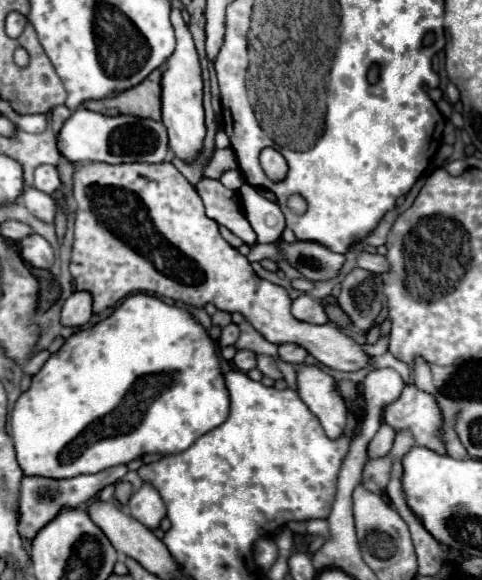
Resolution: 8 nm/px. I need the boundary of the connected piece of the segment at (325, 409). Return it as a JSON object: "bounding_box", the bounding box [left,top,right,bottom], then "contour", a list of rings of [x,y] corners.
{"bounding_box":[297,365,347,439],"contour":[[[303,365],[297,371],[301,401],[321,421],[329,439],[339,439],[347,427],[347,407],[335,391],[333,379],[319,367]]]}

